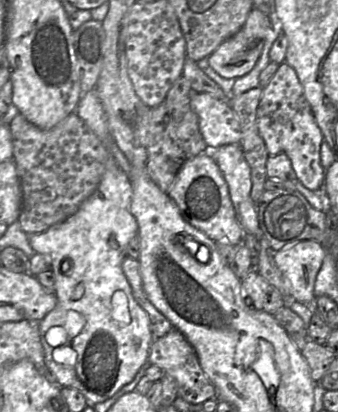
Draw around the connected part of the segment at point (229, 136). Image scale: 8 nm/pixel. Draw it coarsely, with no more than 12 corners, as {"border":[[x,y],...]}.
{"border":[[192,93],[190,107],[210,151],[240,145],[228,101]]}

